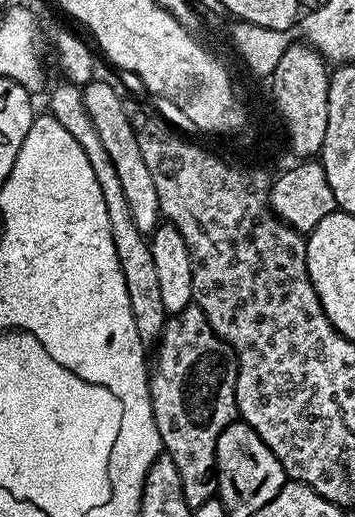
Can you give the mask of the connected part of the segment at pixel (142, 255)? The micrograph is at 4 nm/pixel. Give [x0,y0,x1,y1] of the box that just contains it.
[47,80,169,347]

